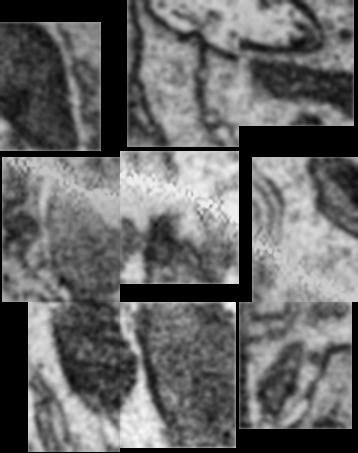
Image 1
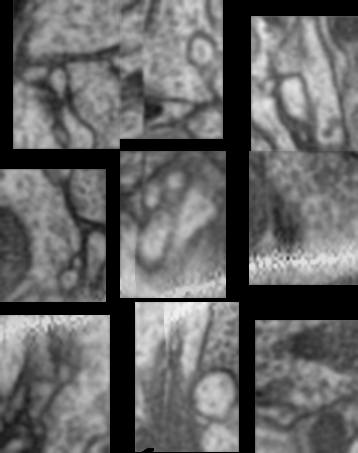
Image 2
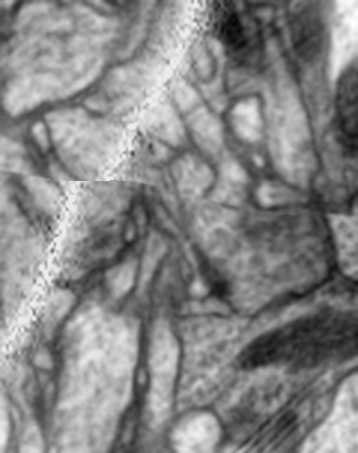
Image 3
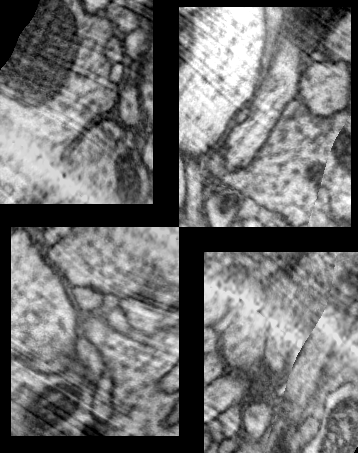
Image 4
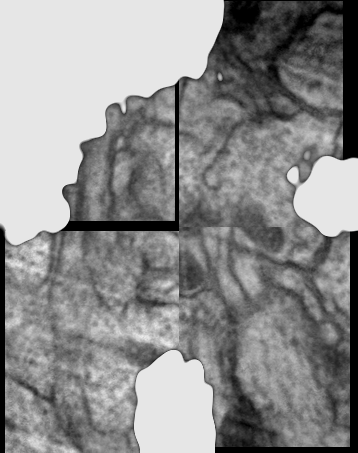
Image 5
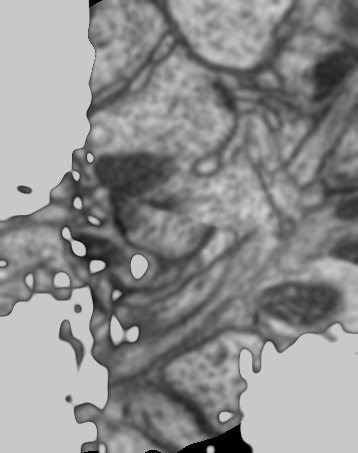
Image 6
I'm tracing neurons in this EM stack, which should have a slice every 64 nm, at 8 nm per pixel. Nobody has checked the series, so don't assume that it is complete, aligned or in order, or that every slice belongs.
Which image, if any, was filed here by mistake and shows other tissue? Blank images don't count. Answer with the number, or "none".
1

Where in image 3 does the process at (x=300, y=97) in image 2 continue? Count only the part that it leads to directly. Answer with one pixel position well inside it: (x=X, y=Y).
(x=243, y=118)

